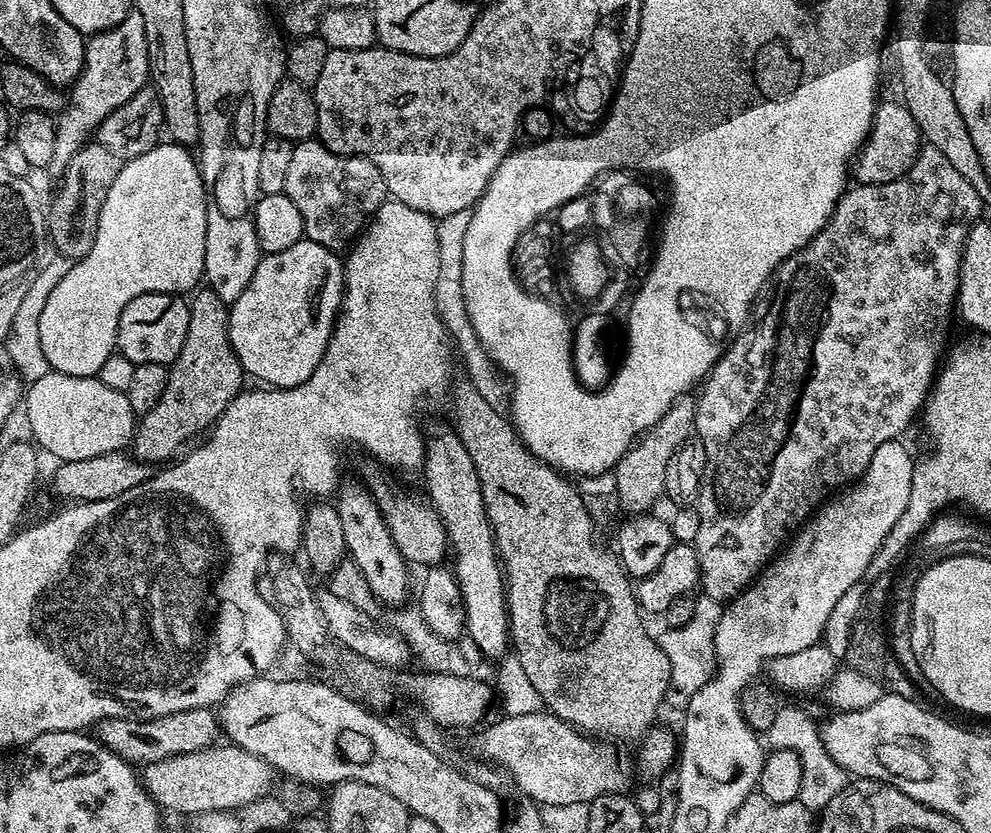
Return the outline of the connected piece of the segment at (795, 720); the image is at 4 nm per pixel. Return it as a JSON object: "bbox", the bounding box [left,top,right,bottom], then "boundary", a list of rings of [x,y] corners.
{"bbox":[766,706,849,810],"boundary":[[[782,706],[778,710],[778,718],[774,718],[774,726],[766,733],[766,740],[772,748],[792,750],[802,760],[802,790],[800,791],[800,804],[813,810],[822,810],[830,806],[834,794],[838,794],[849,783],[849,773],[845,772],[826,750],[820,737],[820,728],[800,708]]]}

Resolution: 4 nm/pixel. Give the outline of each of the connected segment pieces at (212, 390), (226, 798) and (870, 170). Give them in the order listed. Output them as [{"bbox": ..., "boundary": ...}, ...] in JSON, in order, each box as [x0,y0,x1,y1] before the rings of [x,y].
[{"bbox":[130,290,246,466],"boundary":[[[211,290],[203,291],[197,291],[191,297],[188,306],[190,330],[186,330],[186,342],[182,342],[182,350],[178,354],[178,358],[172,361],[168,369],[166,390],[162,390],[162,398],[154,405],[154,410],[139,417],[138,427],[130,441],[131,455],[149,466],[160,463],[163,465],[165,462],[171,461],[177,455],[175,452],[187,440],[194,439],[199,432],[207,433],[215,425],[216,419],[226,410],[230,401],[245,387],[246,373],[244,367],[238,362],[230,342],[229,305],[225,304],[224,300],[218,298],[218,294],[214,294]]]},{"bbox":[142,742,274,816],"boundary":[[[224,742],[221,748],[209,746],[190,754],[174,755],[156,763],[147,764],[142,770],[142,783],[161,809],[168,809],[176,814],[193,816],[202,812],[230,812],[244,808],[250,803],[257,803],[272,792],[274,770],[262,758],[242,750],[237,744]]]},{"bbox":[854,99,922,184],"boundary":[[[881,99],[872,115],[872,128],[868,138],[854,157],[856,184],[885,184],[902,178],[914,166],[922,147],[922,137],[914,114],[899,99]]]}]

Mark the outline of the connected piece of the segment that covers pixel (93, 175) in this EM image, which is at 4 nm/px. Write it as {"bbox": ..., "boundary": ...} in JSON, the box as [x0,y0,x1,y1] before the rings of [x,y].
{"bbox":[46,142,121,262],"boundary":[[[89,142],[80,147],[74,158],[70,158],[70,162],[59,177],[61,180],[56,188],[56,197],[53,198],[52,205],[49,203],[46,208],[46,236],[49,241],[52,239],[55,251],[66,257],[69,262],[81,260],[86,254],[90,254],[90,246],[94,246],[94,238],[98,238],[98,218],[102,202],[106,202],[106,194],[110,194],[114,178],[118,178],[121,163],[120,157],[106,150],[106,146],[98,142]]]}

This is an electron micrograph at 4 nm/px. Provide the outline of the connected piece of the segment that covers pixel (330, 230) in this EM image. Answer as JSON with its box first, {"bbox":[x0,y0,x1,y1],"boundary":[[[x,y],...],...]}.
{"bbox":[283,138,389,249],"boundary":[[[316,138],[295,141],[292,149],[294,155],[289,163],[283,193],[294,202],[294,206],[298,206],[305,237],[318,242],[318,246],[347,249],[389,199],[388,187],[378,166],[364,156],[343,156],[332,152]]]}

